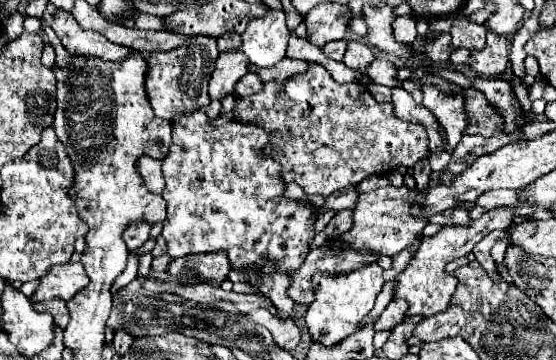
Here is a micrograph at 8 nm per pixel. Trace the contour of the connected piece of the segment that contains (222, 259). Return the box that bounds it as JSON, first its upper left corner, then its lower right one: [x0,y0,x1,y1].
[169,250,231,286]

